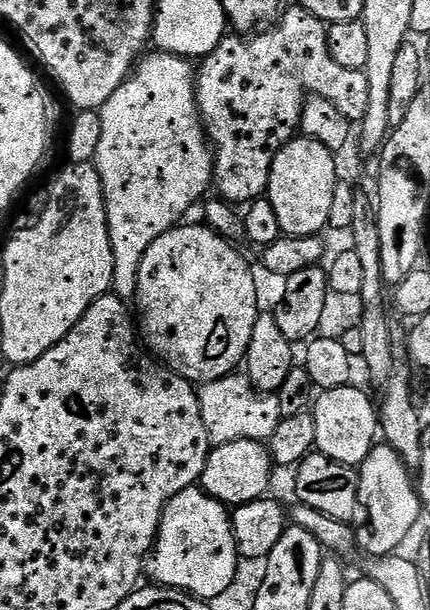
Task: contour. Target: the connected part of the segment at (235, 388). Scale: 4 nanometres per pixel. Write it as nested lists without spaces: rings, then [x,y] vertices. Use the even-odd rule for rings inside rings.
[[[234,372],[204,383],[197,390],[197,399],[203,412],[203,424],[207,424],[207,436],[213,446],[231,444],[235,440],[268,443],[282,420],[277,395],[259,393],[244,372]]]

